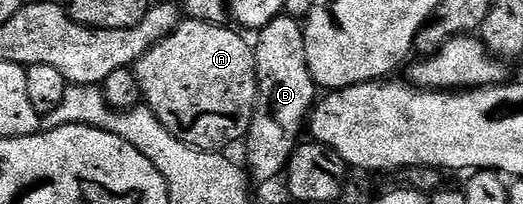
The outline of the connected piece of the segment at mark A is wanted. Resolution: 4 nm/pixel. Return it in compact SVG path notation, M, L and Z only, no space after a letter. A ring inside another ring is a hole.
M187 18L181 19L180 25L171 32L165 40L160 40L149 50L145 56L134 65L134 71L138 78L138 86L142 93L142 100L147 107L162 122L162 126L166 126L166 130L170 130L182 142L186 142L192 148L200 148L204 152L219 152L228 150L231 144L236 144L247 137L250 130L250 122L256 113L256 98L258 96L258 78L256 77L256 54L251 43L248 44L239 36L241 33L235 27L228 28L224 24L211 24L210 22L198 22Z

